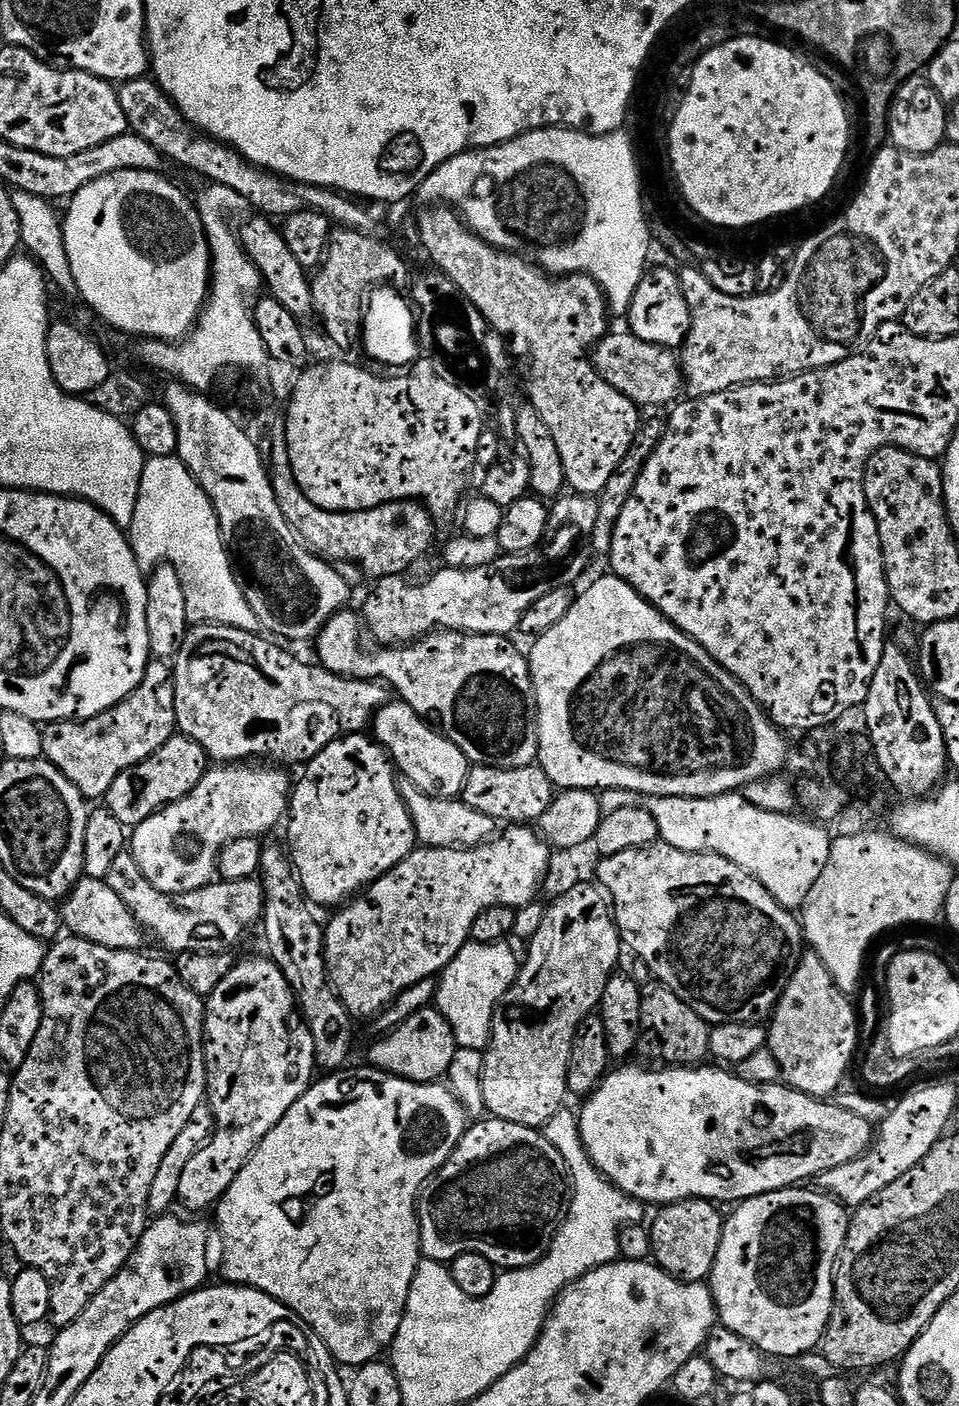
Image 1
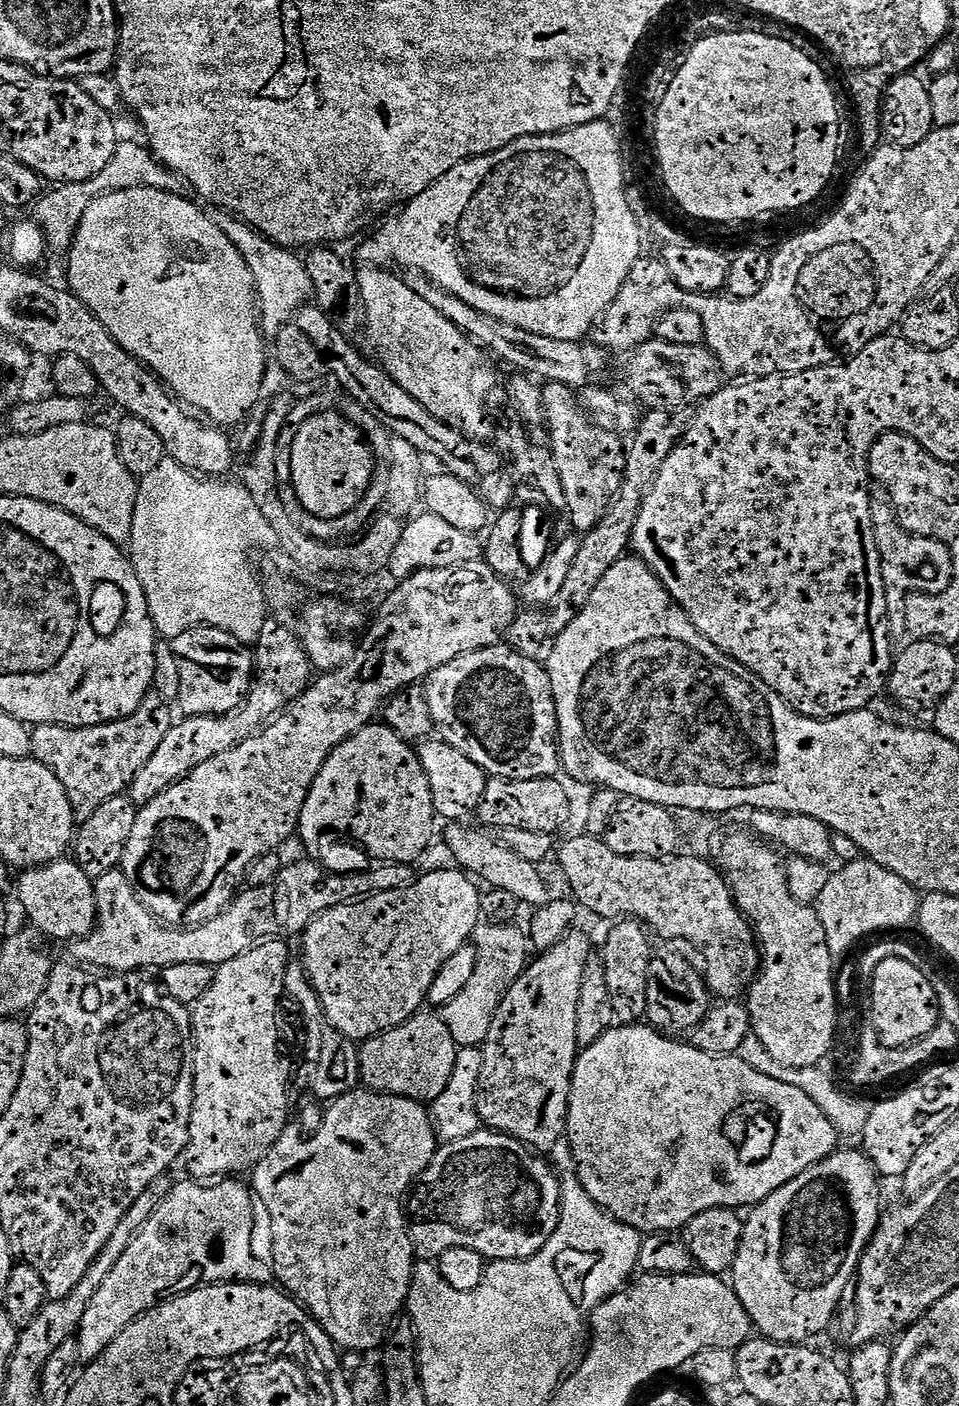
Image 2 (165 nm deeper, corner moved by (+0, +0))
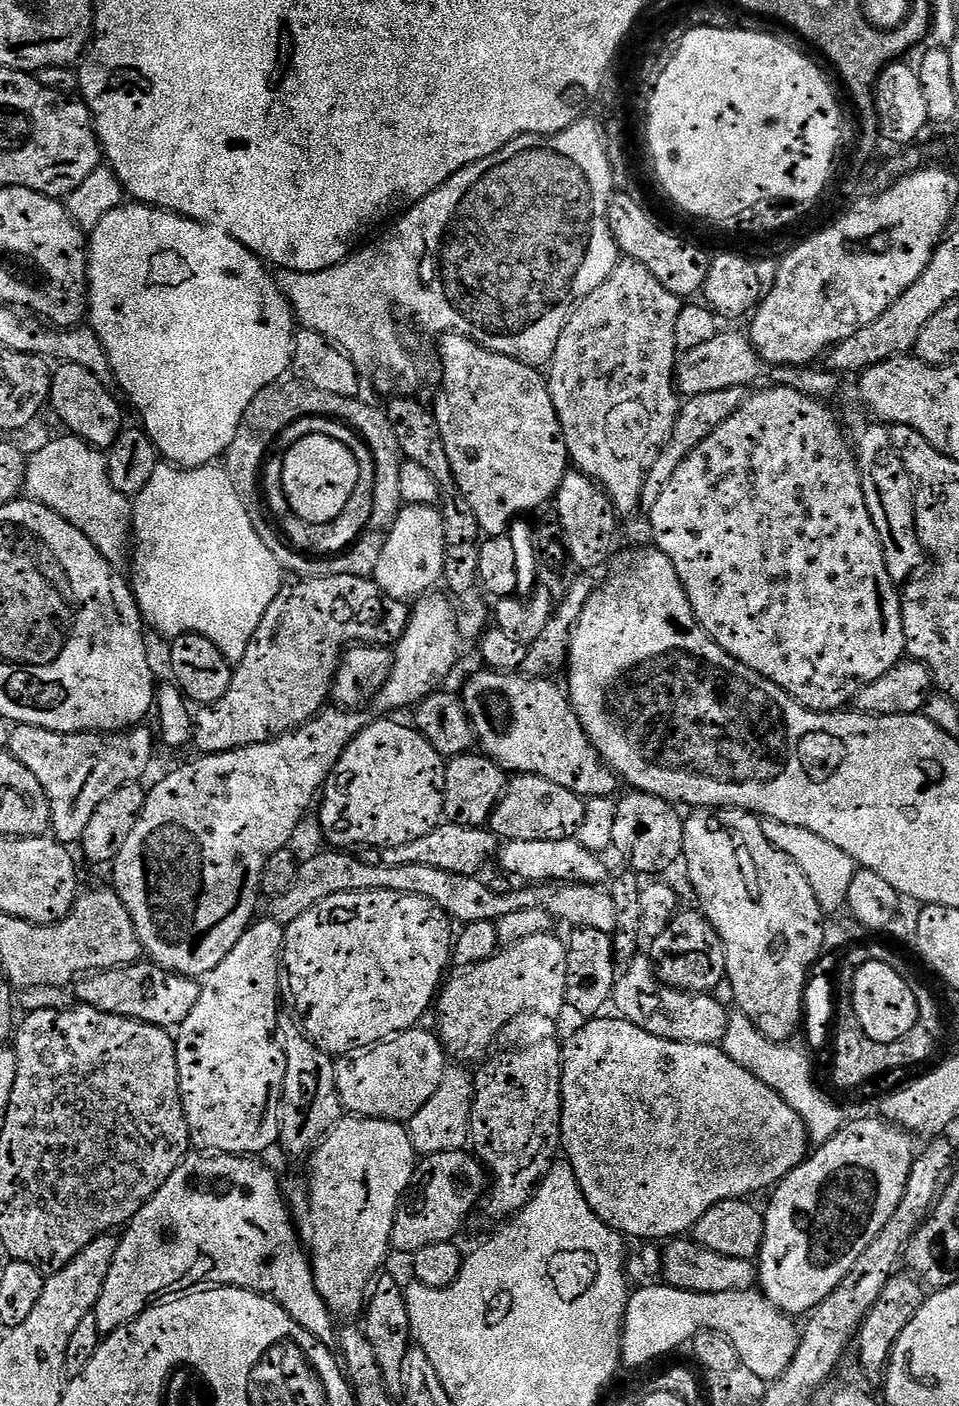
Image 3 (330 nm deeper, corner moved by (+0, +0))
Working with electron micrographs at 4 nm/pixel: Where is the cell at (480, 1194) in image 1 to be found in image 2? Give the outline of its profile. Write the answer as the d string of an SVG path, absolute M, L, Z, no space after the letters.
M479 1130L459 1138L458 1141L441 1143L436 1149L434 1158L426 1166L426 1170L421 1176L417 1176L410 1191L406 1196L406 1223L408 1226L408 1237L412 1239L413 1253L421 1261L432 1262L437 1256L441 1256L446 1250L454 1250L454 1246L466 1246L466 1250L478 1250L478 1254L484 1256L485 1261L493 1260L528 1260L546 1242L550 1242L550 1234L560 1221L560 1178L556 1174L555 1168L543 1155L537 1154L533 1149L528 1148L522 1142L515 1140L513 1136L508 1136L505 1132L493 1132L491 1130Z

